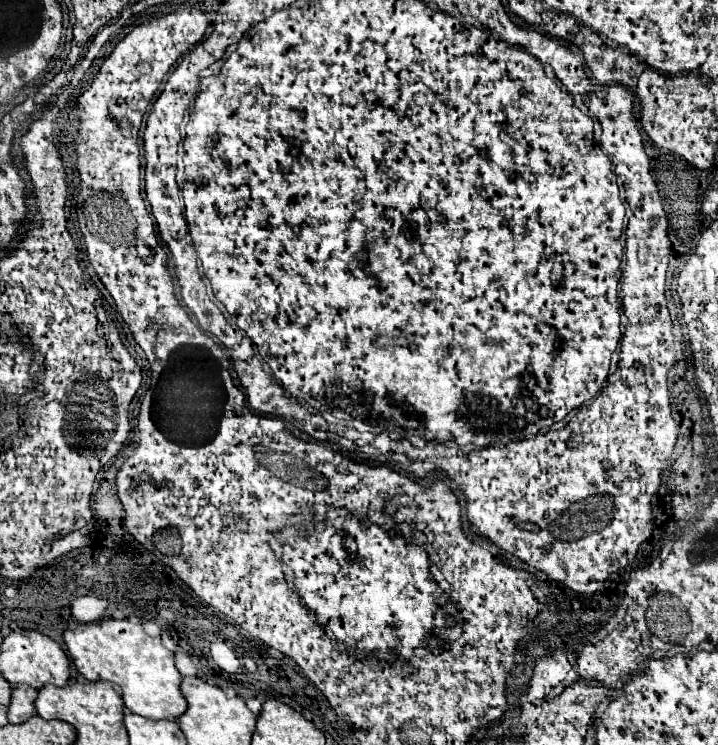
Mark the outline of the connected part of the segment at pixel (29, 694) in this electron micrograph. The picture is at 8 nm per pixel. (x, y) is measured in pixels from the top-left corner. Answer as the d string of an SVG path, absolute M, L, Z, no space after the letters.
M14 686L12 688L12 700L8 704L8 722L12 724L22 724L26 718L34 716L34 698L36 690L30 686Z

